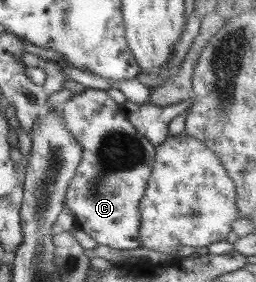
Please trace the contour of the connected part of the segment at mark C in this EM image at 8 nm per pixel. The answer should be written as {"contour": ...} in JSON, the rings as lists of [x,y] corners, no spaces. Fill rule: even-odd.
{"contour":[[[84,89],[79,95],[71,96],[71,99],[59,105],[57,111],[60,112],[67,132],[81,147],[79,163],[64,195],[64,207],[71,210],[75,225],[98,245],[120,250],[139,247],[138,206],[151,173],[154,146],[137,134],[129,124],[123,108],[114,103],[104,91]]]}

